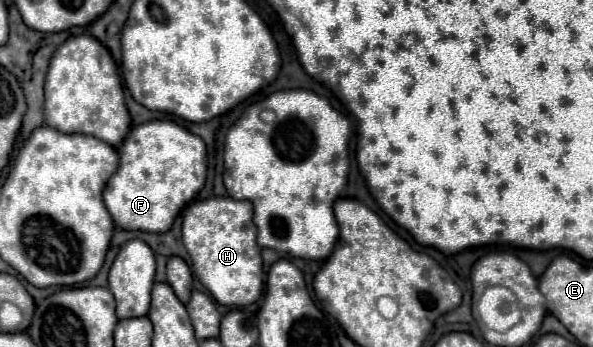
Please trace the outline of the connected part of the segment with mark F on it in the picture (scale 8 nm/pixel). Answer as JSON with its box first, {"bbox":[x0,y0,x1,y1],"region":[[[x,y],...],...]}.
{"bbox":[103,121,207,233],"region":[[[149,121],[134,125],[119,151],[117,173],[103,191],[105,207],[121,229],[165,233],[179,211],[193,201],[207,177],[205,143],[175,121]]]}

